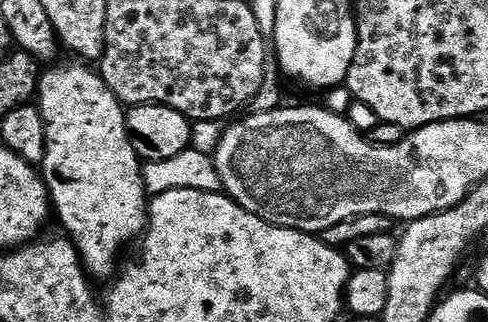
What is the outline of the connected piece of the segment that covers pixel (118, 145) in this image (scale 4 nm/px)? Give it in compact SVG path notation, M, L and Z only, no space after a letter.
M57 62L49 66L40 77L38 106L46 125L46 157L42 164L42 174L44 183L48 186L51 210L55 218L56 215L60 218L60 223L64 226L63 234L76 246L85 272L93 280L108 281L117 274L124 246L131 239L139 240L144 228L148 226L150 196L144 189L142 160L128 136L128 126L124 120L125 108L99 74L93 68L92 71L88 68L91 66L75 62Z

